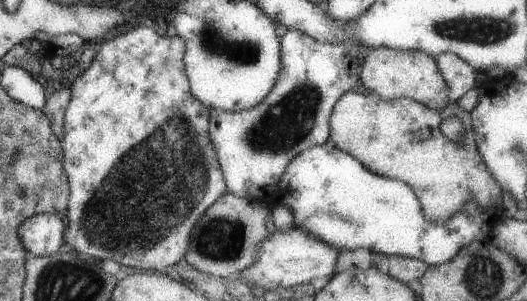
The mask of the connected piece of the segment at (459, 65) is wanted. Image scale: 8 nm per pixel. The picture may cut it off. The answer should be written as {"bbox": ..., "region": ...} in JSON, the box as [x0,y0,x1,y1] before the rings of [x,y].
{"bbox":[434,52,475,102],"region":[[[449,52],[437,54],[434,57],[437,69],[447,84],[448,99],[456,102],[461,95],[475,87],[475,71],[458,55]]]}

